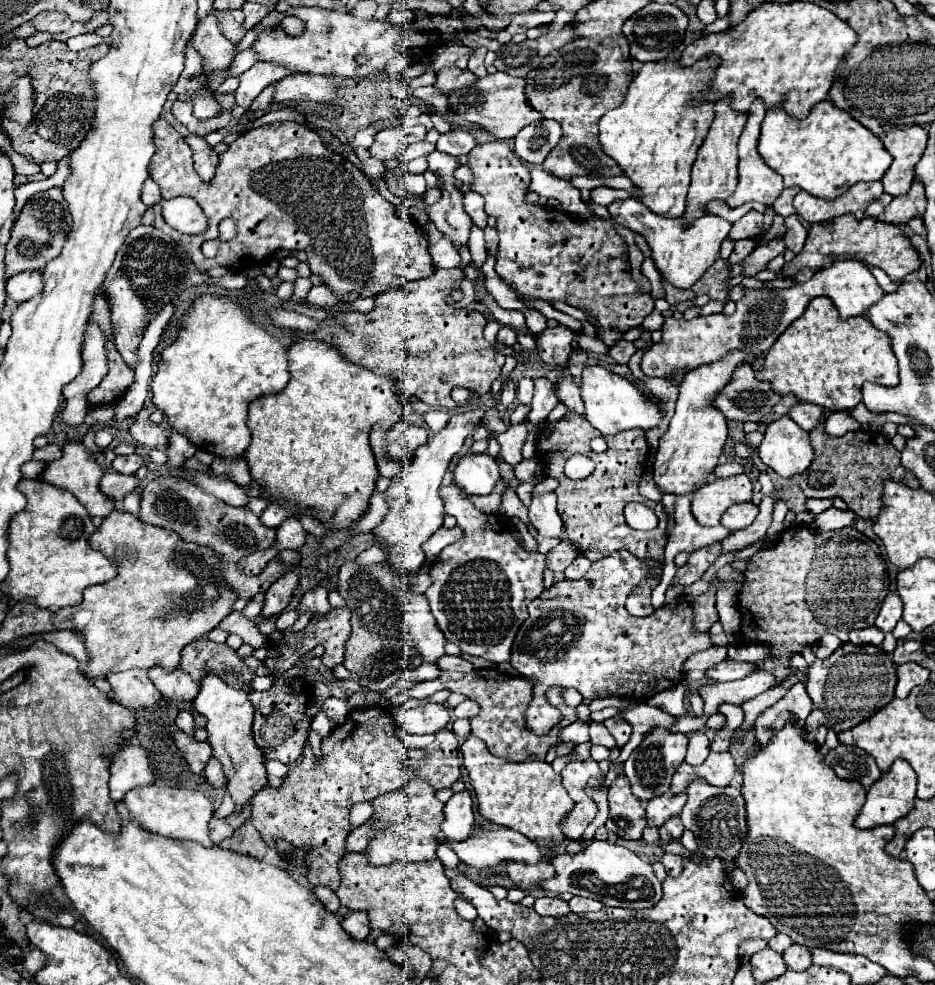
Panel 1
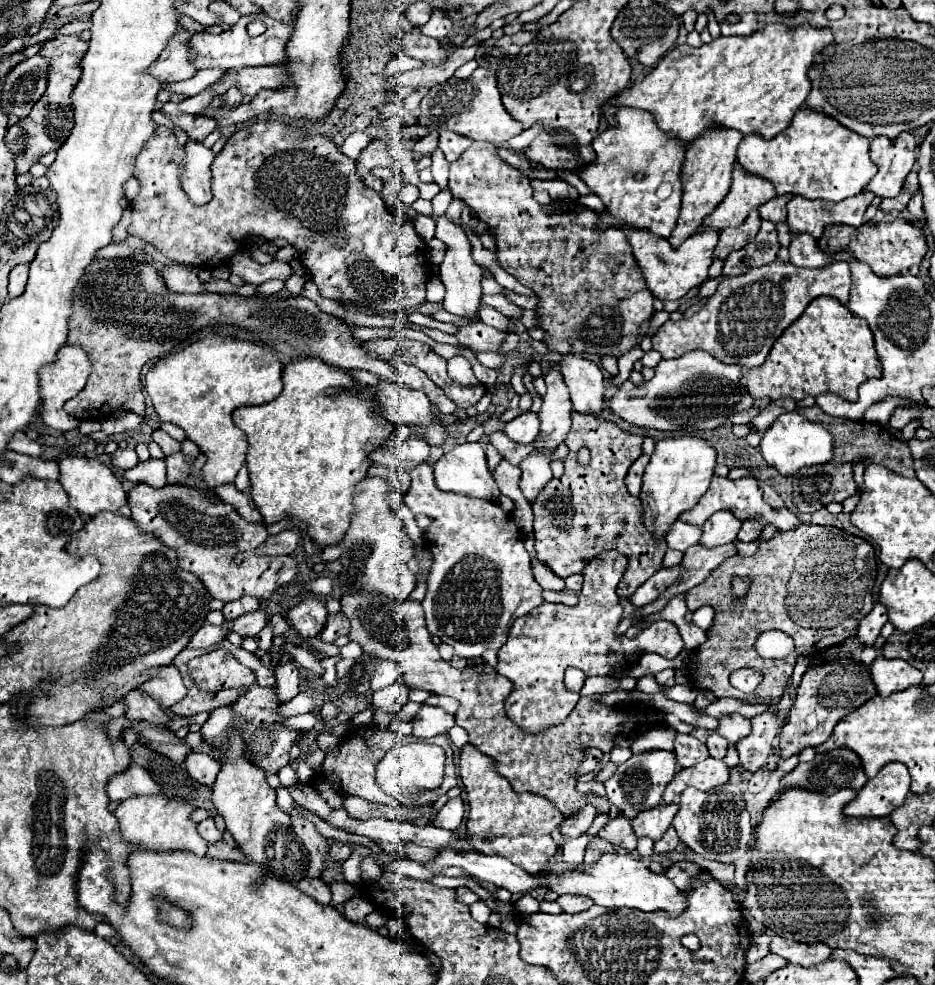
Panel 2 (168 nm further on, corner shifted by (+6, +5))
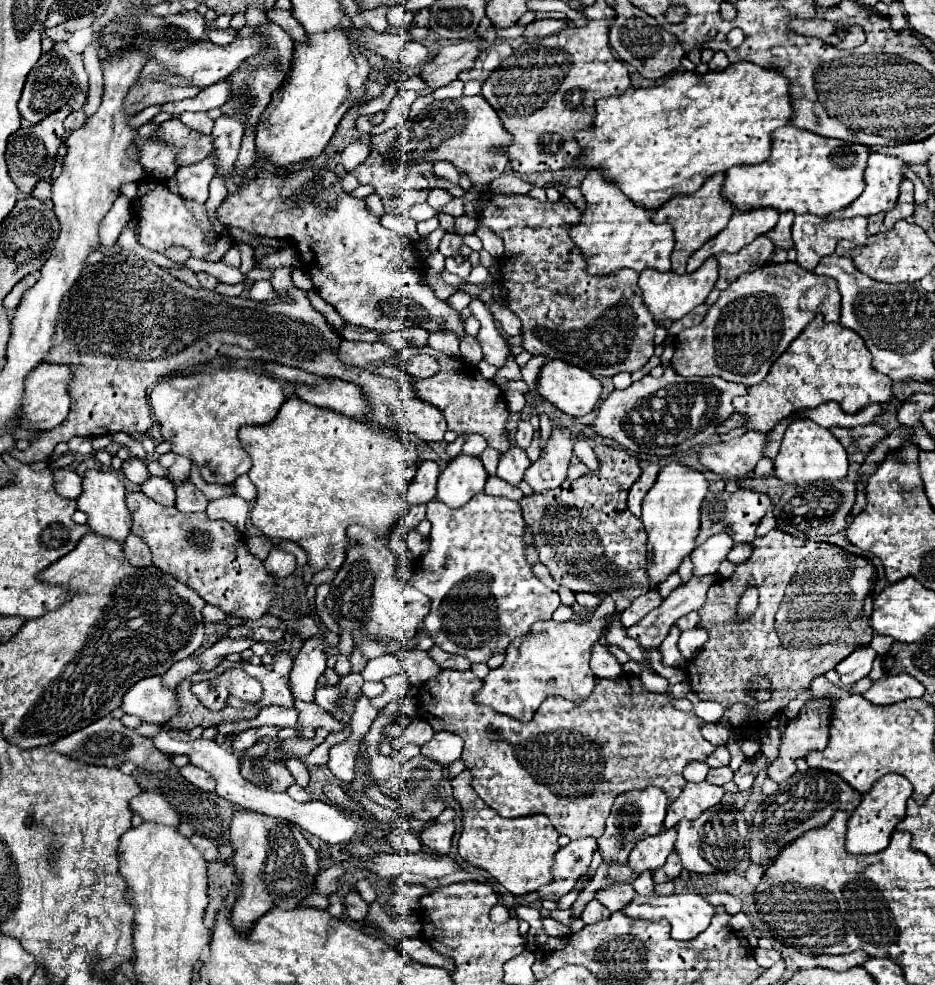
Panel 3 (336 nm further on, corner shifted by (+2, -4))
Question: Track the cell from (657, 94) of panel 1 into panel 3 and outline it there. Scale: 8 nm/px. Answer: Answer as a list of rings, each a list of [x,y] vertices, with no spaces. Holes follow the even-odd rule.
[[[598,170],[588,172],[584,182],[580,184],[580,192],[584,196],[586,210],[570,228],[570,238],[576,248],[580,248],[590,276],[610,276],[622,268],[632,268],[634,272],[642,272],[646,268],[658,272],[670,270],[674,232],[668,224],[654,224],[650,220],[654,210],[644,210],[630,202],[620,192],[620,188],[616,188],[616,184],[602,180]]]

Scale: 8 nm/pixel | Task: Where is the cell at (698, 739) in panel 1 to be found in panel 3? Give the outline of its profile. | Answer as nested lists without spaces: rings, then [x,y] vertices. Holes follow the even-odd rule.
[[[690,762],[684,768],[684,778],[688,782],[702,782],[706,780],[706,774],[708,774],[708,766],[704,762]]]

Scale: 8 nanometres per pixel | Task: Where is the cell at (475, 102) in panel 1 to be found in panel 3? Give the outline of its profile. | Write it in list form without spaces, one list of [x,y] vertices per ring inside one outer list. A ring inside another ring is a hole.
[[[460,96],[456,100],[434,100],[426,106],[412,122],[408,122],[398,132],[398,142],[394,130],[374,136],[372,148],[376,148],[390,170],[400,170],[408,164],[418,162],[440,162],[448,160],[454,168],[470,178],[472,184],[490,184],[498,178],[508,164],[504,152],[512,136],[504,130],[498,114],[482,96]]]

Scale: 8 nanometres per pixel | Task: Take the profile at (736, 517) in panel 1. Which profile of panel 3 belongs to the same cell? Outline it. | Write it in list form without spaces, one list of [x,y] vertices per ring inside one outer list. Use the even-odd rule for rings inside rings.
[[[720,532],[712,538],[708,538],[702,546],[694,548],[694,552],[690,554],[690,560],[694,564],[694,570],[692,574],[696,578],[702,578],[702,576],[710,576],[710,574],[716,574],[718,572],[718,566],[722,560],[726,560],[728,556],[728,550],[732,548],[732,538],[728,538],[728,534]]]

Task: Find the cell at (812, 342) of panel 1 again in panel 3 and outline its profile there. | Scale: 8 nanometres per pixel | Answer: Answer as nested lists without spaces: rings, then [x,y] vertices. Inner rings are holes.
[[[816,316],[802,330],[802,334],[788,346],[784,356],[780,356],[776,360],[776,364],[772,364],[766,380],[748,388],[746,396],[740,396],[734,400],[734,408],[738,414],[744,416],[744,426],[748,430],[766,434],[780,420],[784,420],[786,416],[790,416],[792,412],[802,410],[802,408],[816,408],[816,406],[832,400],[832,402],[838,402],[846,414],[854,414],[854,412],[860,412],[868,404],[887,403],[890,394],[892,394],[892,380],[872,368],[872,356],[870,356],[870,350],[864,346],[864,340],[854,330],[848,330],[848,328],[840,326],[838,322],[826,324],[822,320],[822,316]]]

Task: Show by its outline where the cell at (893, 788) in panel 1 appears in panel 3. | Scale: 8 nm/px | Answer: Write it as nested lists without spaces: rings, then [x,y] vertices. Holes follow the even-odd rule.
[[[886,774],[882,776],[870,792],[862,794],[862,802],[848,818],[848,832],[846,832],[846,852],[848,854],[876,854],[882,852],[896,830],[896,824],[906,816],[906,800],[912,796],[912,784],[900,774]]]

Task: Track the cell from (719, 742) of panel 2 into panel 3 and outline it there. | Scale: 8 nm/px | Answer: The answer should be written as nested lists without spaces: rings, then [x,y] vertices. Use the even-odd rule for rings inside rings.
[[[722,766],[722,768],[712,768],[712,770],[708,772],[708,778],[706,778],[706,780],[708,780],[710,784],[722,786],[722,784],[730,782],[732,776],[734,776],[734,772],[730,770],[730,766]]]

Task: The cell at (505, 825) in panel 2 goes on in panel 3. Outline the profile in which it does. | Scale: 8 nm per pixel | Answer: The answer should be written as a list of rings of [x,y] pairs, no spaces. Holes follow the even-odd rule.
[[[468,770],[460,772],[452,780],[452,790],[454,790],[454,800],[472,802],[472,806],[462,812],[462,834],[458,840],[458,854],[468,864],[490,872],[490,876],[514,896],[536,892],[540,886],[546,886],[554,880],[550,868],[554,864],[554,854],[560,850],[558,846],[560,834],[546,816],[536,814],[536,816],[508,820],[496,814],[490,820],[482,820],[484,802],[472,790]]]

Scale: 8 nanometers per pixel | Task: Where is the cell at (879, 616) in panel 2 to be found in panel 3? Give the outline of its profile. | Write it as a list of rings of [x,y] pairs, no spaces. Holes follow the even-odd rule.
[[[862,646],[856,652],[852,652],[848,658],[844,658],[834,668],[838,672],[838,676],[840,676],[840,684],[842,686],[852,686],[860,678],[868,676],[868,672],[872,670],[874,658],[876,658],[876,652],[870,646]]]

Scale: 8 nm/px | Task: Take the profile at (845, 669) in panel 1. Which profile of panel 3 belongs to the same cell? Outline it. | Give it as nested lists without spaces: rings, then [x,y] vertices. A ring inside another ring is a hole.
[[[812,700],[802,714],[788,722],[786,732],[782,736],[780,754],[768,766],[768,776],[774,782],[784,782],[794,774],[794,762],[804,758],[812,750],[822,750],[828,744],[830,730],[830,702],[828,700]]]

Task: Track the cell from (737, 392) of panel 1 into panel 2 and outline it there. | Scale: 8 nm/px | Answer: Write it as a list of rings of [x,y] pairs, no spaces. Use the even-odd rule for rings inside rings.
[[[690,351],[680,359],[662,359],[654,367],[654,377],[644,385],[624,381],[618,393],[608,401],[608,407],[622,417],[644,429],[672,431],[674,435],[690,435],[694,431],[714,429],[724,425],[726,419],[754,405],[748,389],[740,385],[742,367],[720,363],[706,351]]]

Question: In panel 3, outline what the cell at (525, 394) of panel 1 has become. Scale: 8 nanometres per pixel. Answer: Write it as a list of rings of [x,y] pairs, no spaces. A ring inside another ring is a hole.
[[[520,420],[518,422],[518,430],[516,430],[516,444],[526,450],[530,446],[530,442],[532,442],[532,436],[534,436],[534,430],[532,430],[530,422]]]

